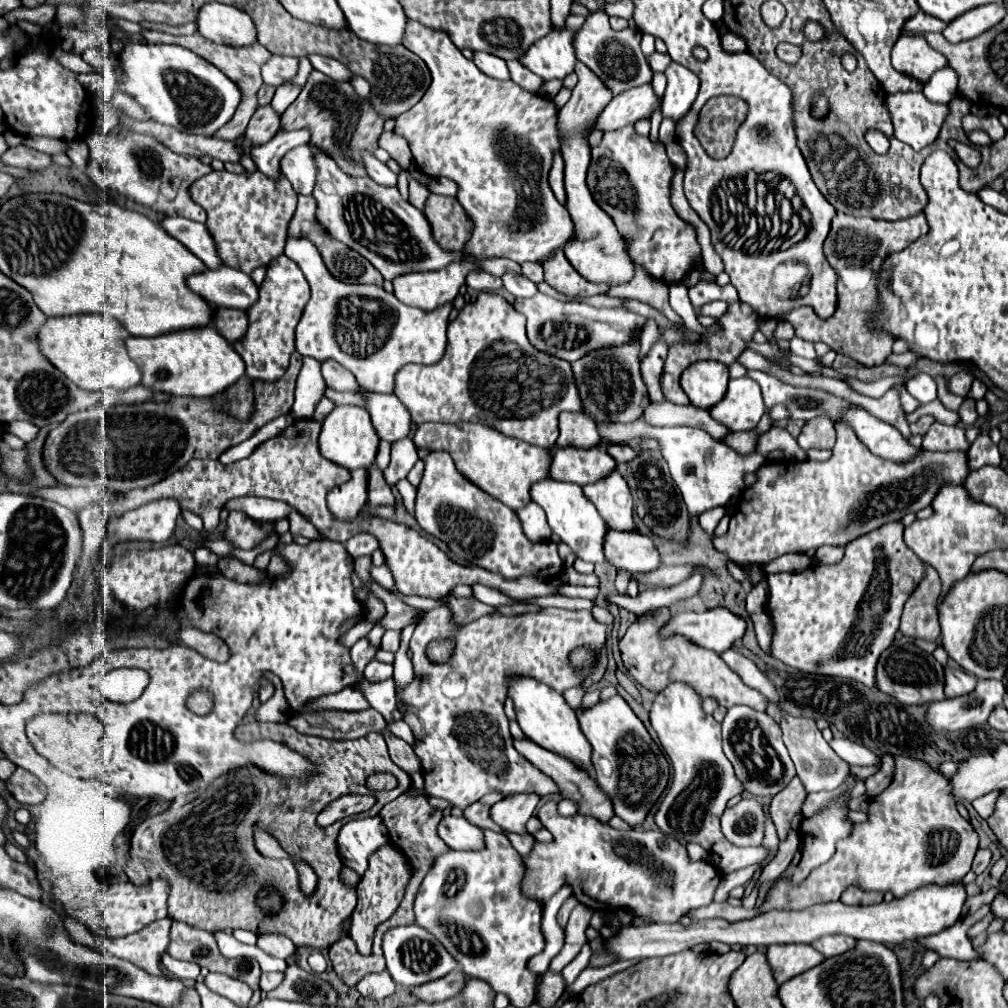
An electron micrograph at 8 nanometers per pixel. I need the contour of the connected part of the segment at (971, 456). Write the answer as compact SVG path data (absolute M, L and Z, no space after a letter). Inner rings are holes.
M984 427L982 437L978 437L978 439L972 443L972 447L968 449L968 469L970 469L970 471L976 471L978 467L984 465L1002 467L1000 451L998 451L998 447L996 447L986 435L988 435L988 427Z

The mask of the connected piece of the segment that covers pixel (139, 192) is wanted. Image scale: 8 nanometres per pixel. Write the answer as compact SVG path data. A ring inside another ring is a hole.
M94 133L86 139L90 147L90 163L88 177L100 189L112 189L136 203L160 211L164 215L180 215L192 221L206 221L206 211L192 201L190 185L202 175L210 173L212 167L204 165L200 159L176 155L168 151L158 139L152 135L110 135L110 133Z

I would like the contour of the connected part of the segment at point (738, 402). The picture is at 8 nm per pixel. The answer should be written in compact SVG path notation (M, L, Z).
M748 377L730 379L728 395L710 409L710 415L730 431L754 429L764 413L766 405L760 387Z

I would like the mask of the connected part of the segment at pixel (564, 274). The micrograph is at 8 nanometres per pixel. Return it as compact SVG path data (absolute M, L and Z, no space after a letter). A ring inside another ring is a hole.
M556 251L550 259L544 259L542 267L544 267L544 281L566 295L586 297L586 295L598 295L608 291L608 287L588 283L582 275L578 275L562 251Z

